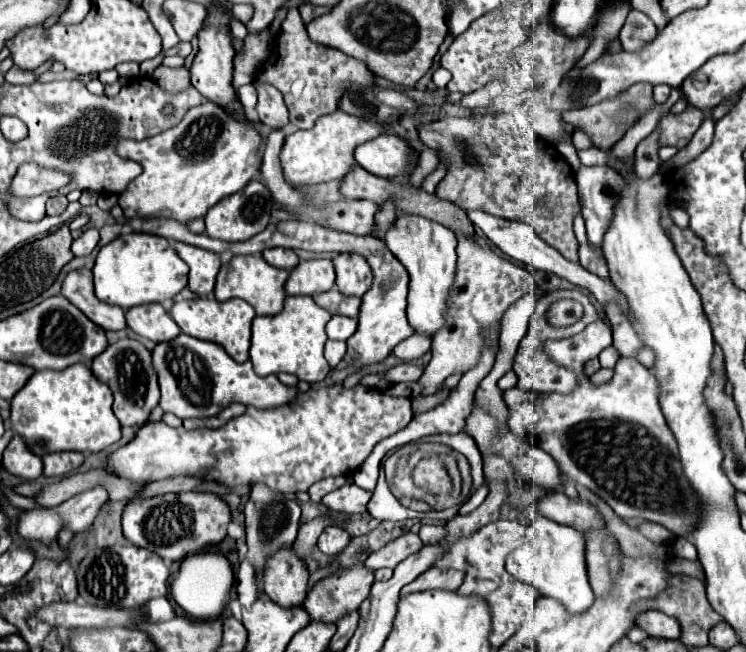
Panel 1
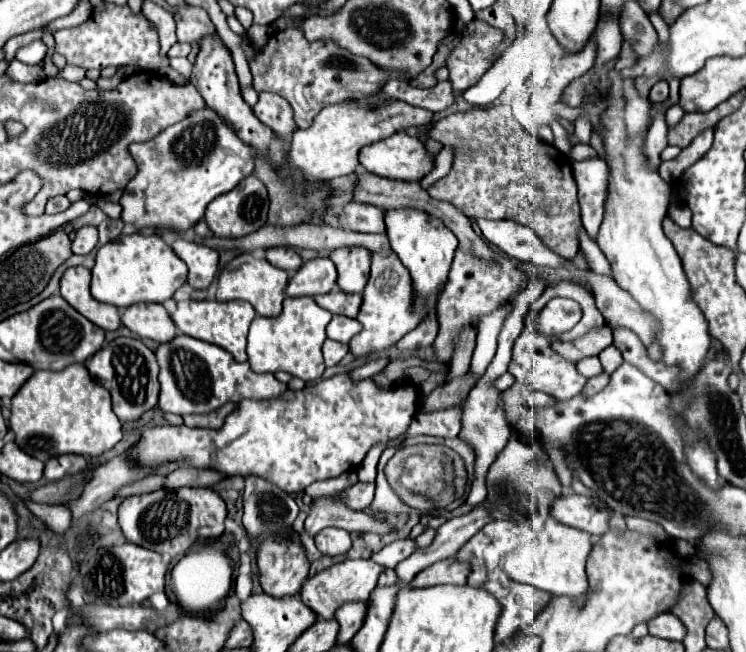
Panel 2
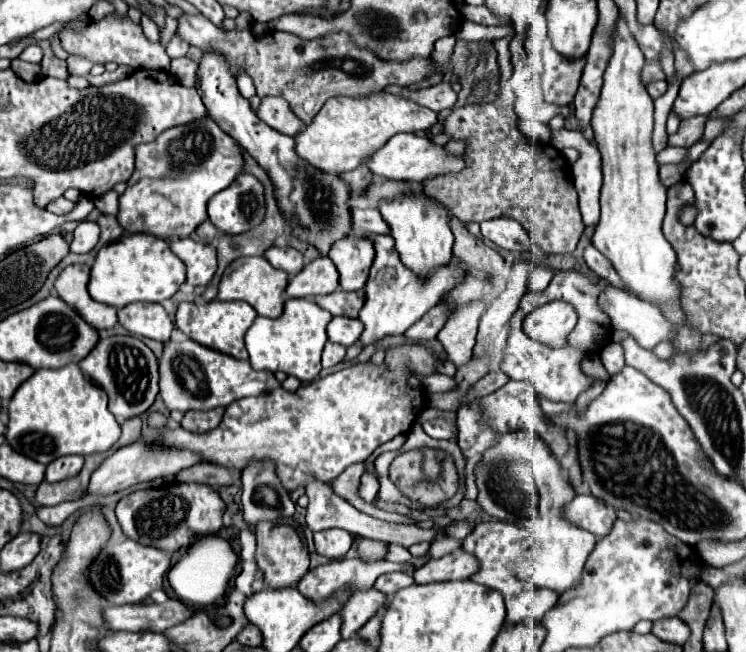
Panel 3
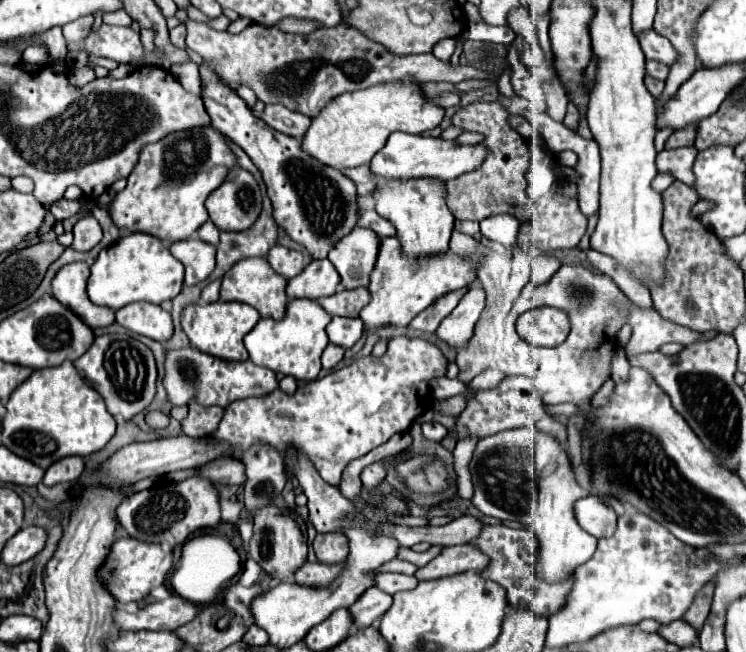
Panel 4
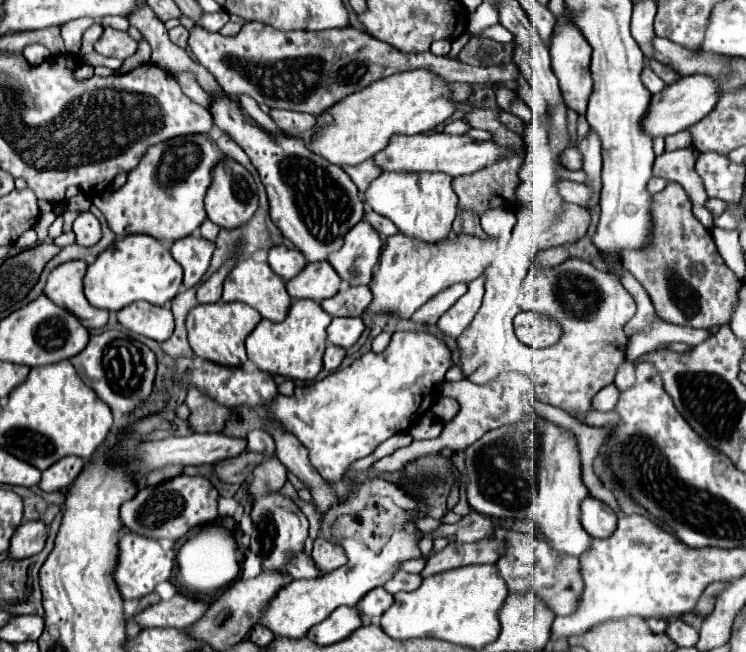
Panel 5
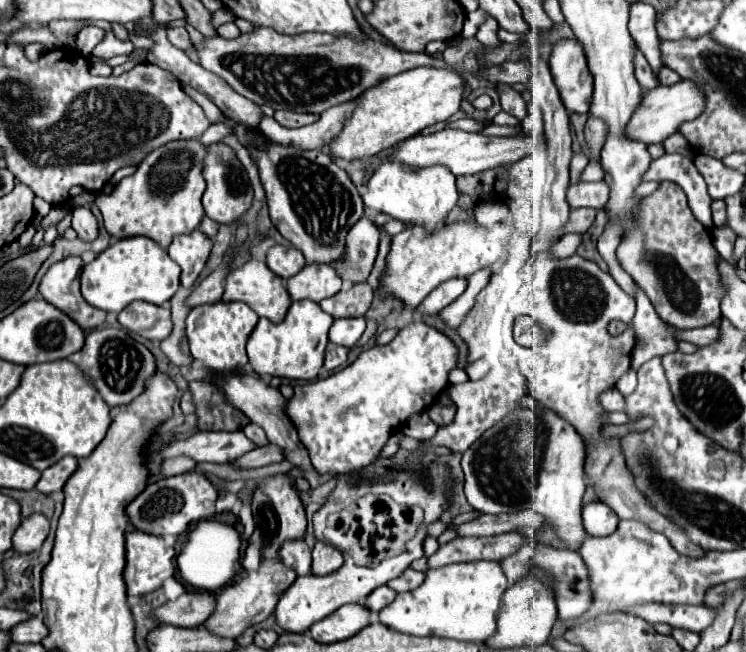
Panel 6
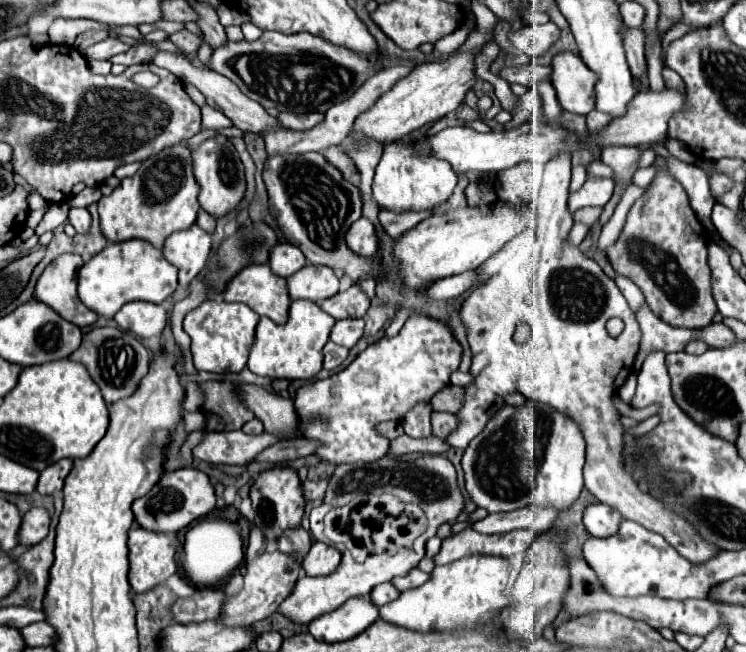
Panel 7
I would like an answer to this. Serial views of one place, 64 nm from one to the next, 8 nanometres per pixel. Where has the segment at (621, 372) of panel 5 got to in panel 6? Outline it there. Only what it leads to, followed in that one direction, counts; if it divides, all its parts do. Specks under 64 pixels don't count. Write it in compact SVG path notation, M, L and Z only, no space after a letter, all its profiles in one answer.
M630 368L618 382L616 382L616 388L620 390L620 394L630 394L634 388L636 388L636 370Z

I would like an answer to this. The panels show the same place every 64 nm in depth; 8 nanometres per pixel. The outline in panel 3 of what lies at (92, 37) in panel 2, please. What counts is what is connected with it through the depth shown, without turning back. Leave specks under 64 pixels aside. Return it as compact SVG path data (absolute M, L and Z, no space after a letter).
M112 12L98 22L90 20L86 26L82 26L78 30L62 30L60 44L70 56L86 58L92 64L116 62L116 64L132 66L134 70L138 70L138 68L154 68L154 70L164 70L164 72L170 70L170 58L168 58L166 50L160 44L150 42L144 36L140 24L132 22L128 16L126 18L120 16L118 12Z

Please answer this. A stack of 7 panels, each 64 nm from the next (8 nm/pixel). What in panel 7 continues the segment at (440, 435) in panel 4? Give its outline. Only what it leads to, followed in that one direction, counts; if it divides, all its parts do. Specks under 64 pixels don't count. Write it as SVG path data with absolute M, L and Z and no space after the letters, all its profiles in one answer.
M418 404L414 406L404 418L402 418L402 428L408 436L412 438L428 438L432 436L432 424L430 424L430 404Z

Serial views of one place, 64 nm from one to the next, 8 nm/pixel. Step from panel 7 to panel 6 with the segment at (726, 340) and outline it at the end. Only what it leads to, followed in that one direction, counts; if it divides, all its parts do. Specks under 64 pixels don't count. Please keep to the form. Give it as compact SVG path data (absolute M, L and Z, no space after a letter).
M704 326L704 328L692 328L692 330L676 330L676 338L692 342L696 346L706 346L718 338L718 328L716 326Z

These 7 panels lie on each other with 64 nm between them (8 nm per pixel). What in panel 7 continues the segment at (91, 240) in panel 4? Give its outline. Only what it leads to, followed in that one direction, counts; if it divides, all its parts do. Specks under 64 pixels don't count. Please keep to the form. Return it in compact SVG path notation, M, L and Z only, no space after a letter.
M70 208L68 220L70 220L70 224L76 228L78 234L88 234L88 232L90 232L92 216L90 216L88 208Z

